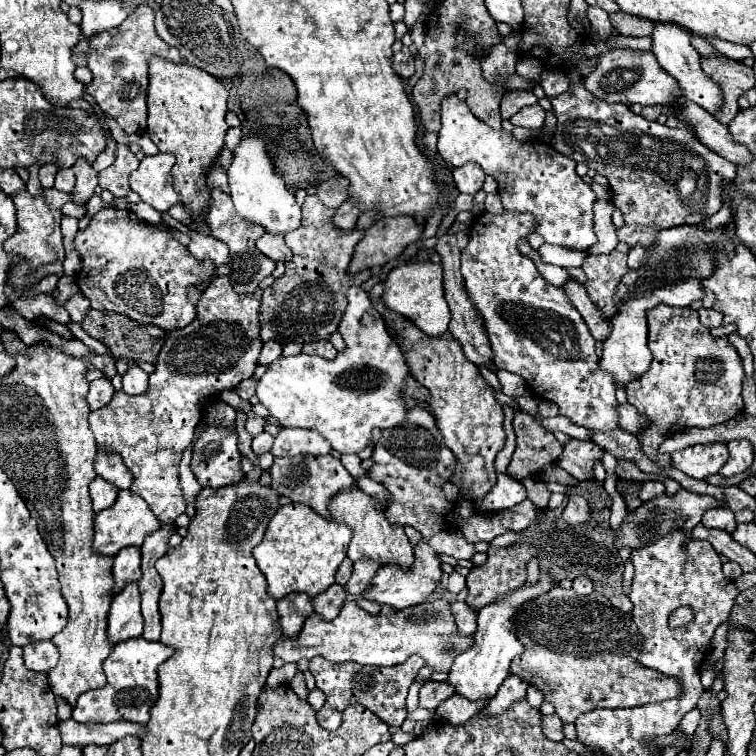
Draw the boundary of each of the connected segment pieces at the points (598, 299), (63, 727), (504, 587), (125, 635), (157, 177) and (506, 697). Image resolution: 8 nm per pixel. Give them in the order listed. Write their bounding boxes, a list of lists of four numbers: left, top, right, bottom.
[[581,251,629,319],[59,718,145,749],[467,545,535,609],[107,583,143,645],[129,153,183,213],[481,675,527,717]]

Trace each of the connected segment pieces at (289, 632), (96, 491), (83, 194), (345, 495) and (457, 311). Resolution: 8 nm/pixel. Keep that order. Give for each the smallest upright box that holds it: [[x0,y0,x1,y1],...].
[[277,593,313,637],[89,477,117,513],[71,159,97,205],[329,489,415,569],[435,233,491,365]]

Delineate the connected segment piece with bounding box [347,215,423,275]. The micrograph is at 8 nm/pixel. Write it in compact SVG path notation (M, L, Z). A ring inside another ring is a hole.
M381 217L369 229L365 229L365 237L355 247L351 257L349 275L355 275L363 269L371 269L375 265L381 267L403 253L407 245L417 241L423 233L423 225L417 225L413 217Z

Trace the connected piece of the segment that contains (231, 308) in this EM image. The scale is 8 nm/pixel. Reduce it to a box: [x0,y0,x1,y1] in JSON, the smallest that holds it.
[89,277,263,525]

